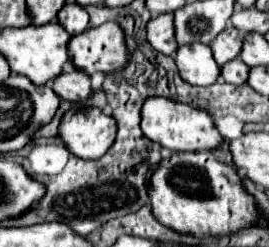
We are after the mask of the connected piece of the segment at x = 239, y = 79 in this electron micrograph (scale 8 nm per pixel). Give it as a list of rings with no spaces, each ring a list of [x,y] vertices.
[[[235,58],[233,62],[227,62],[221,68],[221,80],[229,84],[243,84],[247,80],[247,72],[249,72],[249,66],[245,66],[239,58]]]

